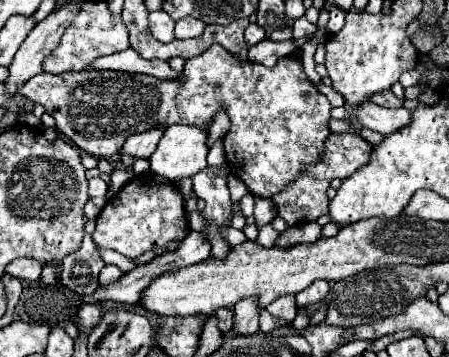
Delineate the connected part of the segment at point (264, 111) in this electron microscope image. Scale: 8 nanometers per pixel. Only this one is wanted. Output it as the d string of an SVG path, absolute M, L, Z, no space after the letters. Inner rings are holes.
M221 45L209 47L203 55L187 59L183 69L185 81L161 81L149 75L121 73L121 71L81 71L81 73L37 73L25 85L19 87L19 93L35 103L45 107L55 119L55 129L69 137L79 149L95 157L111 157L121 151L125 139L133 133L147 131L161 123L183 123L197 125L201 129L209 127L211 117L225 105L227 115L231 117L231 129L225 135L225 153L231 173L245 181L249 191L259 197L273 197L283 191L291 181L295 181L305 165L317 163L323 153L323 143L329 137L329 111L331 105L323 93L307 79L303 73L301 61L295 57L283 57L273 69L267 69L257 63L239 63L227 49Z

